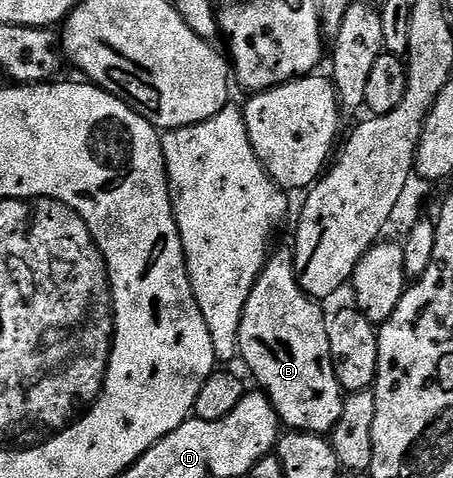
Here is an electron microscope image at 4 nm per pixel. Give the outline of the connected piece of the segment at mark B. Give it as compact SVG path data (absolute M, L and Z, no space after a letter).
M274 250L247 297L247 305L241 314L237 350L240 362L245 362L250 373L261 382L258 383L260 390L273 402L277 418L288 430L328 436L339 421L345 395L335 377L331 341L327 341L327 315L321 312L321 307L322 304L299 285L293 268L293 251Z

